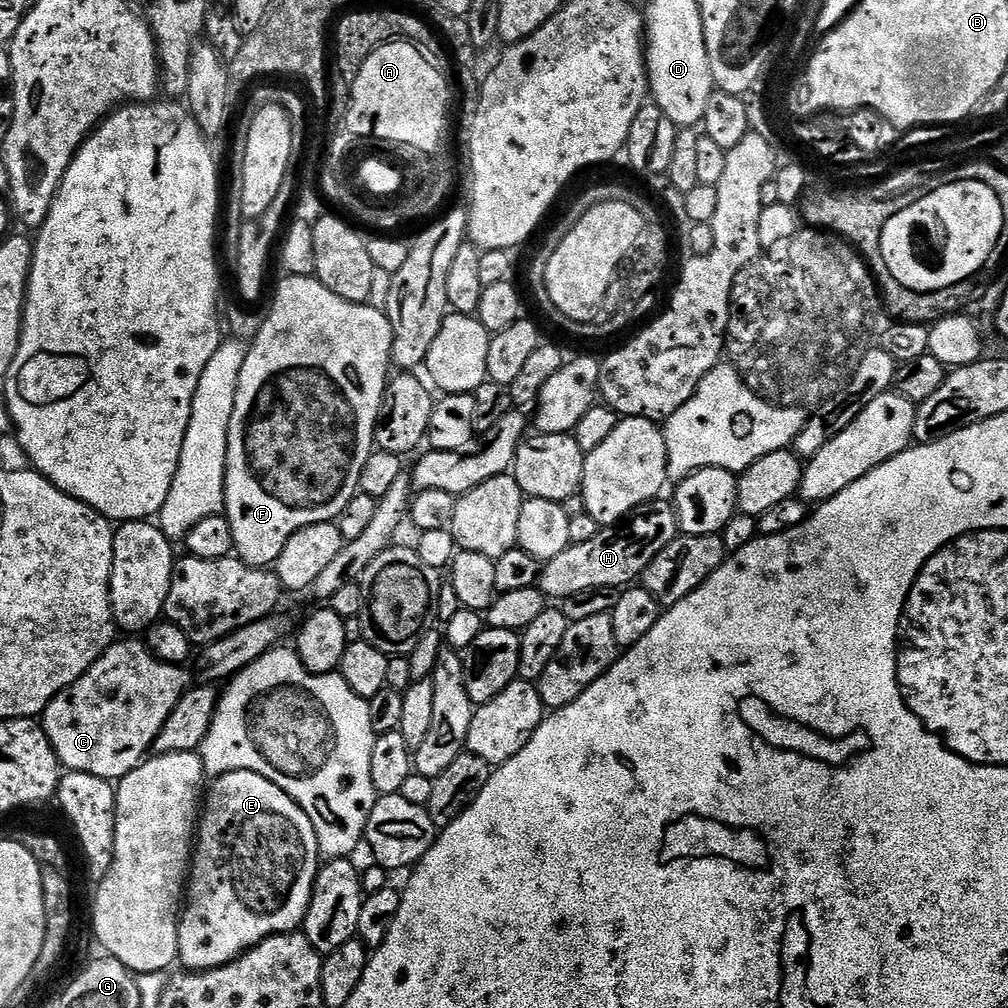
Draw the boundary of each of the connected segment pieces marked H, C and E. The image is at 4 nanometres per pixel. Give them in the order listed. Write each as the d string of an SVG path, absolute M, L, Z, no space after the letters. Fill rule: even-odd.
M657 498L636 509L623 522L604 526L594 534L594 538L581 544L569 544L558 558L547 561L540 569L538 587L545 597L563 602L582 590L595 588L619 588L639 581L644 575L646 566L670 546L677 536L681 535L680 523L676 517L675 507L664 498Z
M120 638L109 646L66 690L62 690L44 708L42 723L61 765L69 772L94 774L103 780L120 781L139 764L143 764L152 744L158 738L166 718L178 706L178 702L190 687L190 672L187 667L162 662L150 651L147 643L136 638Z
M250 770L228 772L225 776L215 777L206 792L206 799L202 804L202 815L198 821L198 839L194 844L194 855L190 861L190 879L186 884L186 903L180 913L178 926L178 964L181 969L189 972L208 972L212 968L220 968L232 960L237 960L244 952L249 952L254 945L261 944L271 936L281 936L284 932L297 931L304 923L304 916L308 913L310 898L314 890L316 875L320 873L322 857L318 838L310 818L297 804L295 804L281 788L274 786L262 774L254 774Z

